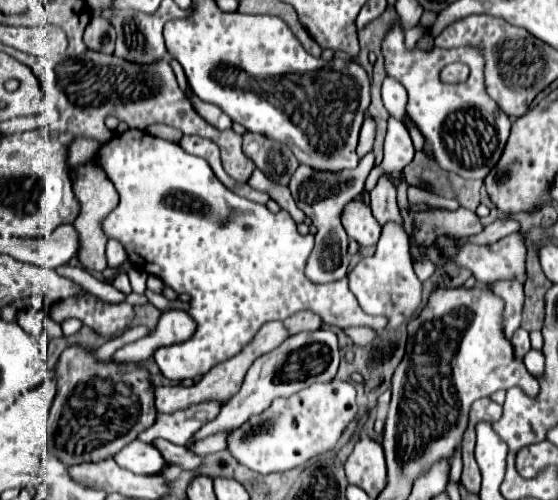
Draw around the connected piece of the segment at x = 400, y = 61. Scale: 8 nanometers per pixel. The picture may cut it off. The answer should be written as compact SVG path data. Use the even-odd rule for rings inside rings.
M395 20L381 44L385 58L385 70L391 78L399 80L407 94L407 116L415 122L419 132L429 142L439 166L451 174L463 178L485 178L487 172L497 164L511 130L511 118L501 112L497 102L485 92L485 58L479 46L461 48L413 48L405 46L405 28L401 20ZM451 62L463 62L471 74L461 84L441 82L441 70Z

